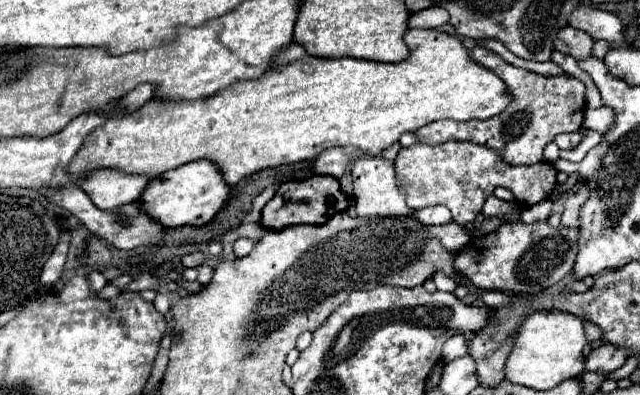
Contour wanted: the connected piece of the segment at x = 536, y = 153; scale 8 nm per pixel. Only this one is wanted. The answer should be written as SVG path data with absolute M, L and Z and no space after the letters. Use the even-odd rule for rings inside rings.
M473 47L469 51L469 57L471 61L495 71L495 75L501 77L505 85L509 87L513 101L499 115L487 121L441 119L441 121L429 123L417 131L421 143L435 145L443 141L475 141L479 145L493 147L511 165L533 165L543 159L543 149L549 141L555 139L555 135L573 133L581 129L583 119L585 119L583 117L585 115L585 85L579 79L569 77L569 75L543 77L533 71L513 67L507 61L503 61L497 53L485 47Z

